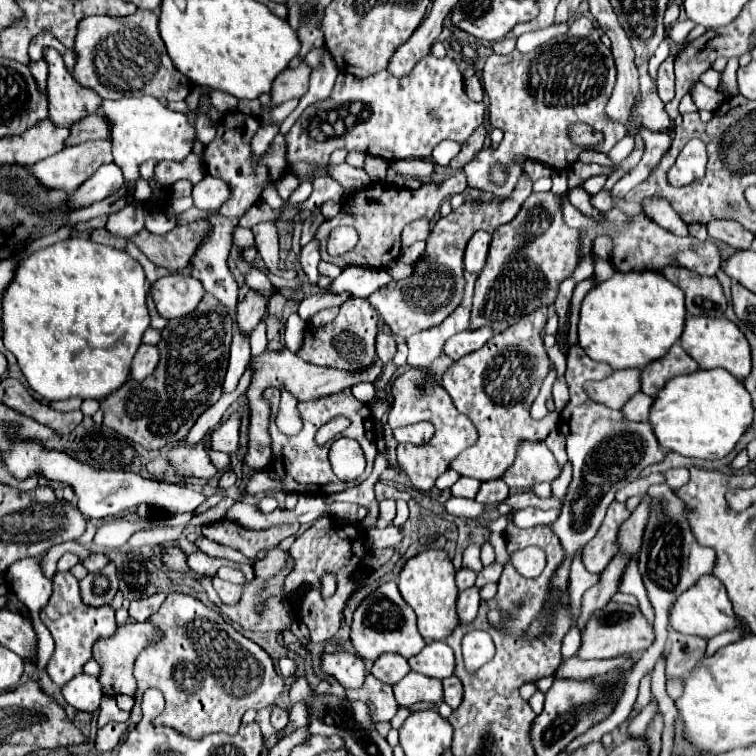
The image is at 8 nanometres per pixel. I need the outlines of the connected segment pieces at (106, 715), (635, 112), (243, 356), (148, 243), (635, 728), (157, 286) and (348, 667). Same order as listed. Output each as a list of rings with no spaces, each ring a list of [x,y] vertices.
[[[104,695],[102,705],[100,705],[100,719],[98,719],[98,727],[104,727],[110,721],[128,721],[130,713],[118,709],[116,699],[110,695]]]
[[[640,71],[640,93],[636,97],[636,103],[632,107],[632,113],[626,123],[628,129],[650,129],[654,133],[668,131],[672,127],[672,121],[668,113],[664,111],[664,103],[658,97],[656,83],[646,71]]]
[[[236,331],[232,339],[232,349],[230,349],[230,365],[228,373],[224,379],[224,391],[234,391],[244,369],[248,367],[250,361],[250,343],[240,343],[240,331]]]
[[[208,221],[193,222],[192,225],[178,225],[166,235],[140,231],[132,237],[132,241],[154,265],[176,271],[190,263],[210,229]]]
[[[652,699],[650,703],[642,710],[642,712],[630,723],[630,717],[618,727],[620,729],[620,733],[627,734],[630,737],[642,737],[645,733],[645,730],[648,724],[654,718],[656,712],[658,710],[658,702],[656,699]]]
[[[168,275],[158,279],[152,287],[152,297],[156,303],[156,309],[166,319],[184,317],[192,311],[196,311],[198,303],[204,299],[206,289],[202,283],[194,277],[184,275]]]
[[[326,653],[322,659],[322,671],[334,675],[346,689],[360,689],[366,679],[366,665],[352,653]]]

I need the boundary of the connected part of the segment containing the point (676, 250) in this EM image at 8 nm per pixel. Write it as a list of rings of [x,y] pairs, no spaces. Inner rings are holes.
[[[554,171],[552,173],[552,193],[560,197],[562,203],[562,215],[564,215],[564,223],[568,227],[574,227],[580,231],[580,259],[588,257],[590,253],[590,245],[594,243],[596,237],[600,235],[608,235],[612,239],[612,255],[610,261],[614,265],[616,271],[620,273],[628,273],[628,271],[654,271],[660,273],[660,269],[668,267],[668,265],[678,265],[684,267],[688,271],[694,271],[698,275],[708,275],[714,277],[720,267],[722,267],[722,255],[716,243],[712,241],[698,241],[692,235],[686,237],[676,237],[670,231],[662,229],[660,225],[656,225],[646,213],[638,213],[638,215],[626,215],[620,209],[612,209],[604,213],[604,223],[594,221],[592,217],[580,213],[576,207],[568,207],[568,199],[564,199],[564,193],[568,189],[568,173],[566,171]]]

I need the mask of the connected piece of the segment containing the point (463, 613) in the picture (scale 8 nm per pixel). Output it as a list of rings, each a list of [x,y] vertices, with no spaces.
[[[474,585],[468,591],[462,591],[458,597],[458,615],[460,615],[460,624],[472,622],[478,613],[478,605],[480,605],[480,589]]]

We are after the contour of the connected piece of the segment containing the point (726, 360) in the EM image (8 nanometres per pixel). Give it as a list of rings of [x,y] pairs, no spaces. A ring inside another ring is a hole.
[[[688,317],[684,335],[680,339],[684,351],[692,355],[696,363],[700,363],[700,369],[728,369],[738,379],[746,379],[752,371],[752,355],[750,355],[750,343],[744,337],[744,333],[728,319],[696,319]]]

